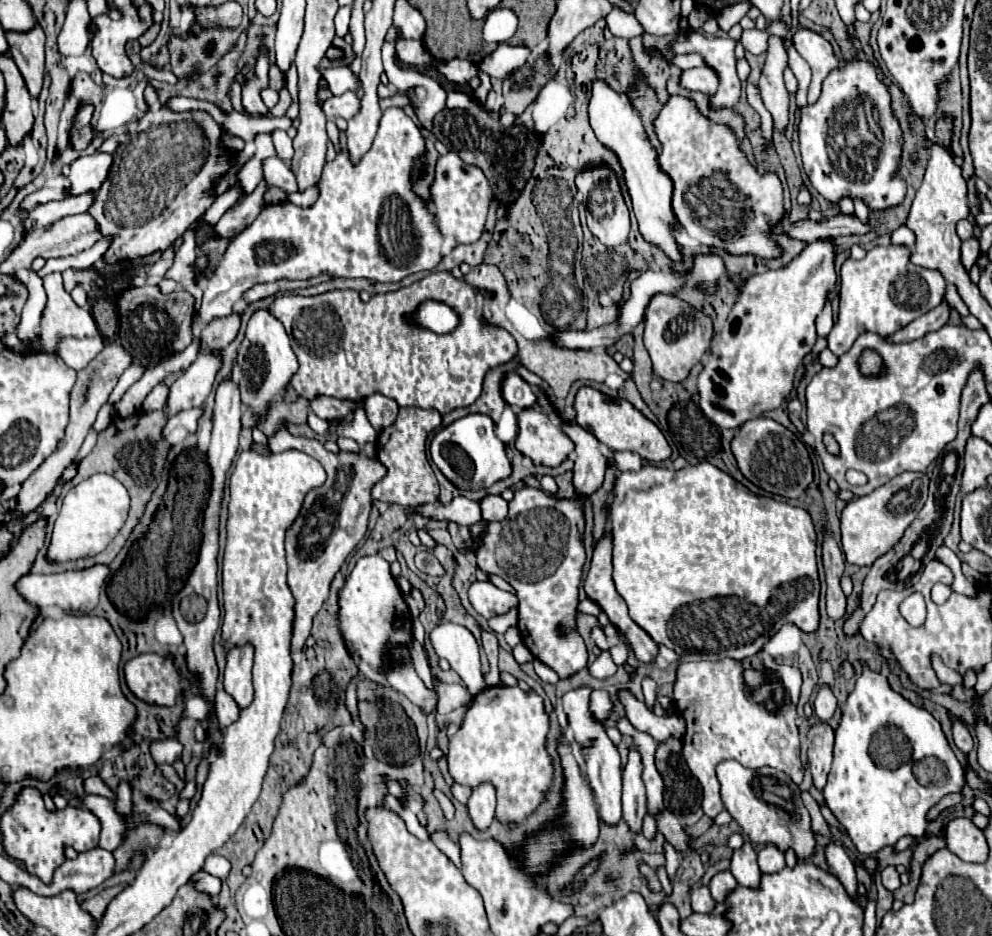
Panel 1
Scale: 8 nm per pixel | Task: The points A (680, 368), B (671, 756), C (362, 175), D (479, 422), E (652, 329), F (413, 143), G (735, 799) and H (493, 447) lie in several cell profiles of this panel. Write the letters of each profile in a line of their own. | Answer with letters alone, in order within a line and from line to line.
A E
B
C F
D H
G

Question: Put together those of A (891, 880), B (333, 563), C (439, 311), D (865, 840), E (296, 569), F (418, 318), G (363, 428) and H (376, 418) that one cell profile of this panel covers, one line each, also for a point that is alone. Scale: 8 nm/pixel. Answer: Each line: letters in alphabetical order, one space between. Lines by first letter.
A
B E
C F
D
G
H

